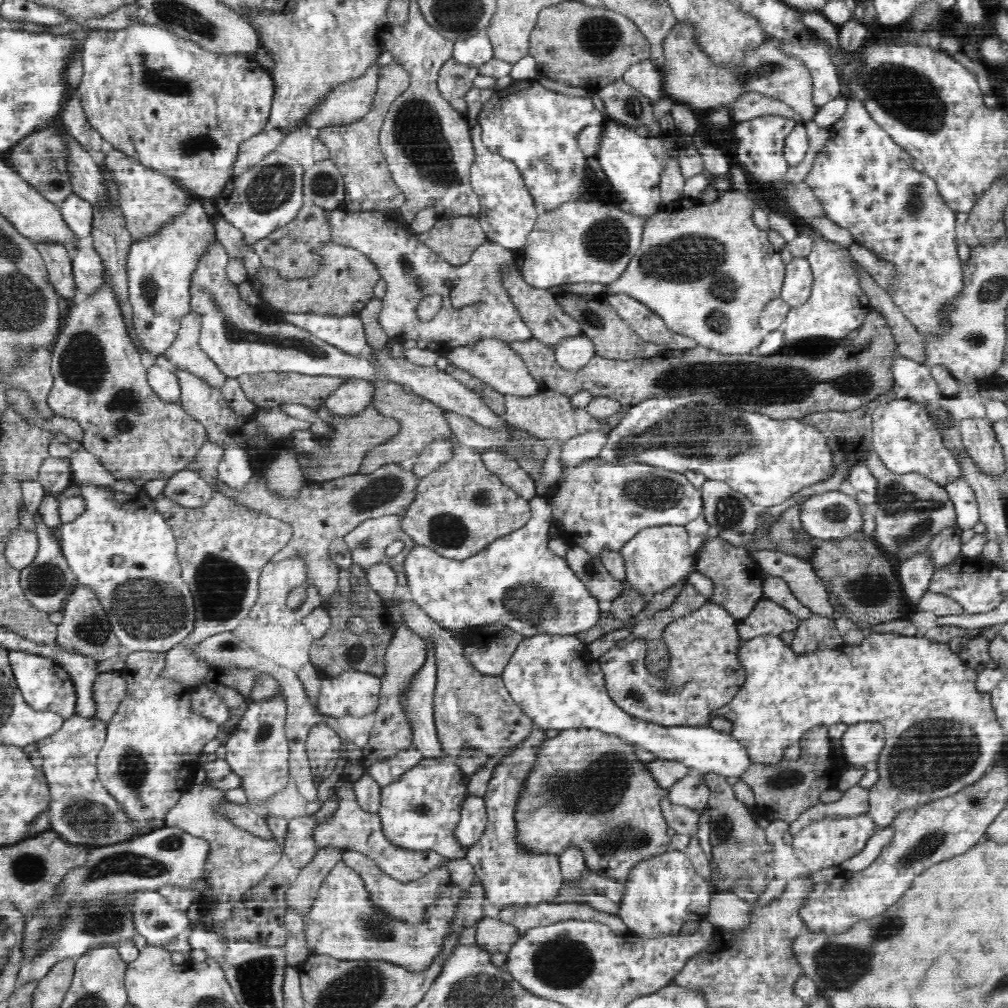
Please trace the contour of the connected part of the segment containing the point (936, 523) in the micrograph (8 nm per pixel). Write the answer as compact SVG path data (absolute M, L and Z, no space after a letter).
M873 449L866 454L868 459L865 466L877 480L875 539L882 545L882 550L900 564L916 552L928 548L932 539L955 524L955 506L944 485L928 479L919 472L898 474L890 471Z

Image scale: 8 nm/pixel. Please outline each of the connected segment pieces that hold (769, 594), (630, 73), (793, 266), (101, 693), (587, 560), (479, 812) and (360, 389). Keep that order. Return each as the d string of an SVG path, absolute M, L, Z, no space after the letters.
M764 575L762 577L762 590L764 597L777 601L778 604L789 609L790 612L794 613L794 616L801 620L806 620L813 615L813 612L790 592L788 583L779 576Z
M646 59L629 66L622 79L641 92L654 106L662 98L662 75L659 64Z
M793 257L785 266L785 279L781 299L791 307L804 304L811 295L813 272L807 257Z
M104 672L93 684L93 699L97 703L95 716L108 724L126 696L127 682L120 672Z
M572 545L568 547L565 559L595 599L612 602L622 594L624 582L610 576L600 557L592 556L578 545Z
M468 795L463 800L455 838L460 845L468 848L481 839L487 827L487 810L483 797Z
M349 379L348 383L326 398L325 406L335 416L350 418L360 414L372 404L376 387L364 379Z

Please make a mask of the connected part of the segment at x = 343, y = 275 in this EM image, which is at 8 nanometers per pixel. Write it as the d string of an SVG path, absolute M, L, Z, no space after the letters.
M332 242L320 248L320 259L322 264L316 276L288 280L280 278L275 270L262 265L258 278L252 280L247 277L246 281L254 287L256 293L262 294L276 312L333 313L336 316L353 313L354 316L359 316L367 302L375 298L376 282L381 278L374 263L358 249Z

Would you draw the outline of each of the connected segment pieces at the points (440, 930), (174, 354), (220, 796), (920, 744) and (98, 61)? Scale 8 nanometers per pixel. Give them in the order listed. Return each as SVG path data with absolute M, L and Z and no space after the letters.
M344 861L336 864L336 867L325 877L317 893L316 901L310 912L303 916L303 929L305 934L302 936L302 944L308 949L310 954L326 954L333 956L336 960L385 960L390 964L397 964L402 968L408 968L410 972L422 972L434 956L438 956L440 947L443 946L447 938L450 922L454 920L456 905L459 904L464 892L460 891L458 885L451 882L447 890L441 895L438 903L435 903L422 918L422 924L408 924L403 920L390 918L382 911L376 911L368 890L364 887L364 880L358 873L348 867Z
M192 311L182 317L176 340L164 352L164 356L176 369L190 371L212 388L223 388L227 376L198 345L201 322L201 317Z
M212 782L208 785L195 784L182 793L180 800L169 810L164 820L165 825L181 828L192 836L210 843L205 873L214 894L212 894L212 906L207 914L212 915L212 928L219 936L222 932L222 922L234 915L234 906L242 900L242 896L250 888L254 888L269 874L270 869L278 863L283 853L283 847L275 840L254 836L220 814L218 806L228 801L225 794L224 789L214 787Z
M867 633L865 639L856 645L842 644L838 649L811 649L810 652L796 653L793 649L786 645L779 636L764 634L764 636L756 636L752 640L740 640L740 648L738 648L738 660L746 672L746 678L742 688L737 692L736 696L724 707L720 707L714 711L712 718L722 717L729 720L732 725L731 735L739 740L746 747L749 759L754 764L778 764L780 760L784 760L784 750L792 744L799 744L802 736L816 726L844 723L848 726L853 723L874 721L879 722L886 732L886 742L892 742L892 754L882 754L878 756L876 762L879 772L879 779L872 785L870 789L870 808L867 814L877 825L877 830L888 828L894 818L898 816L898 812L902 812L906 808L918 808L934 800L940 800L942 797L950 796L951 793L960 792L967 785L976 784L994 764L998 752L1002 750L1002 742L1006 739L1004 728L996 721L996 715L990 704L990 692L981 692L977 688L977 673L958 653L954 653L949 647L949 643L934 641L925 636L904 636L900 633Z
M130 24L124 29L94 29L90 30L86 37L86 41L82 45L83 75L77 87L82 95L80 104L87 121L102 135L110 148L121 149L122 152L140 160L146 168L153 168L163 173L164 176L177 177L177 180L180 180L186 189L192 191L196 197L203 197L206 202L218 194L222 194L233 177L233 166L237 159L240 143L266 130L275 93L273 76L270 72L262 68L252 55L235 53L224 57L222 54L202 49L192 41L184 40L160 25Z

